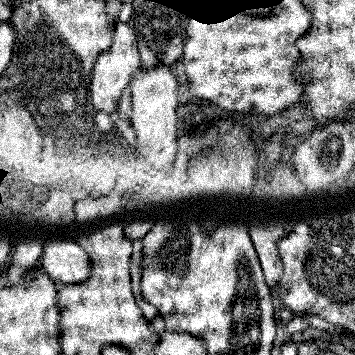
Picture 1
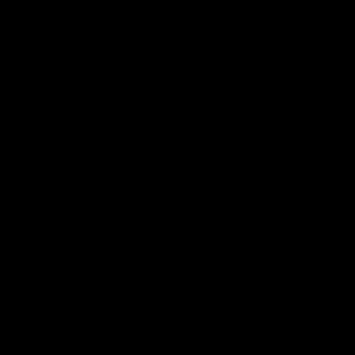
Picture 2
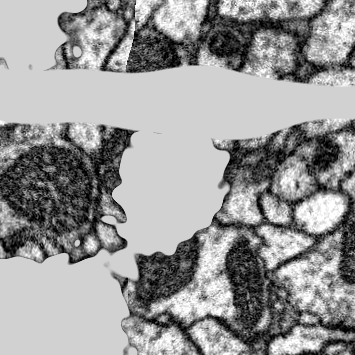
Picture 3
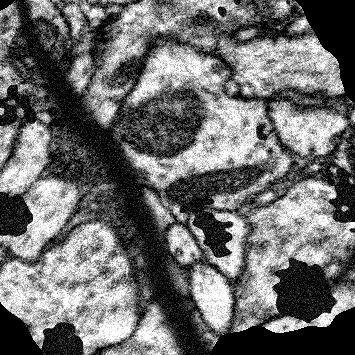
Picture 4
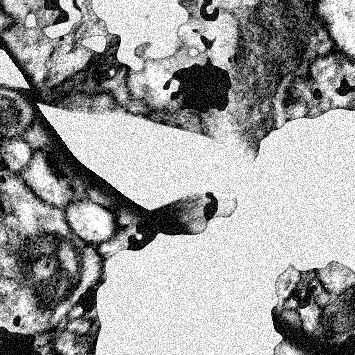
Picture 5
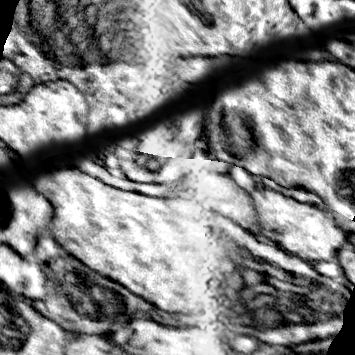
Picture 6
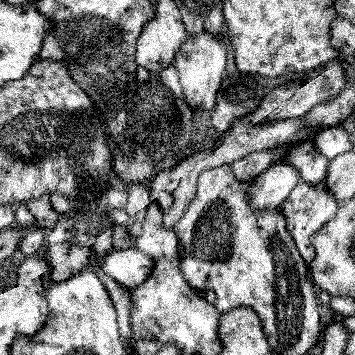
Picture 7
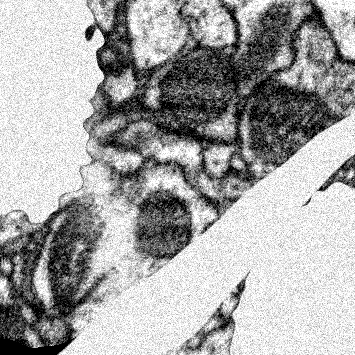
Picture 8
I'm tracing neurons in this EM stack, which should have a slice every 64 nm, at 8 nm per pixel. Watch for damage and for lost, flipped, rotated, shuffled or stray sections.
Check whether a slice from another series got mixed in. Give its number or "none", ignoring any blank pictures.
6

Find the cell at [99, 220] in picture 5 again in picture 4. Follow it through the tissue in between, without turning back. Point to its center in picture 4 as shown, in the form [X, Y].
[212, 293]

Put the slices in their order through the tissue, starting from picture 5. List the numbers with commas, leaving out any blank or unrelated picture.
5, 1, 7, 8, 3, 4

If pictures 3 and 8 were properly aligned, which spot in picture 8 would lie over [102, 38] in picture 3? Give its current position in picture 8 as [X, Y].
[248, 6]

